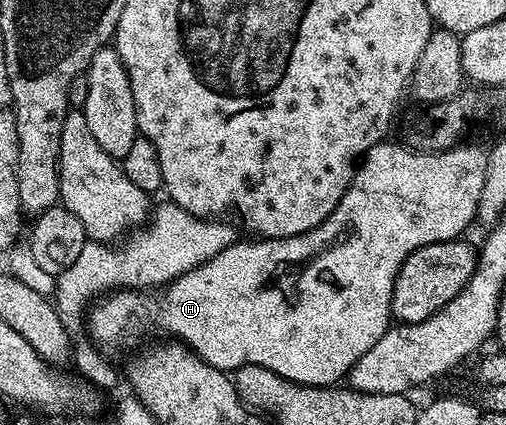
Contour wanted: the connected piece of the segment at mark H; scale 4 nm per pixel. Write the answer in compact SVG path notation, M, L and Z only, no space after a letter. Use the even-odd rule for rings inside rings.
M382 140L374 144L361 159L356 170L353 171L353 179L343 192L335 212L323 220L311 232L303 232L299 236L290 238L262 238L249 240L253 242L241 242L234 240L231 245L225 246L223 252L211 256L203 264L191 268L183 276L179 276L168 286L160 291L161 294L149 306L149 314L153 322L161 330L166 330L166 335L185 343L189 349L195 351L202 360L217 370L232 372L246 364L255 364L259 368L267 368L287 380L296 382L298 386L331 386L336 387L337 382L348 375L349 370L357 363L363 352L371 352L371 347L383 336L391 325L391 311L393 309L393 289L395 288L395 276L403 264L403 260L411 252L423 248L427 244L436 242L452 242L460 239L461 234L469 225L474 225L477 216L477 201L483 192L483 180L487 176L488 153L477 146L465 146L458 144L451 150L440 152L414 152L404 145L396 146L393 140Z

